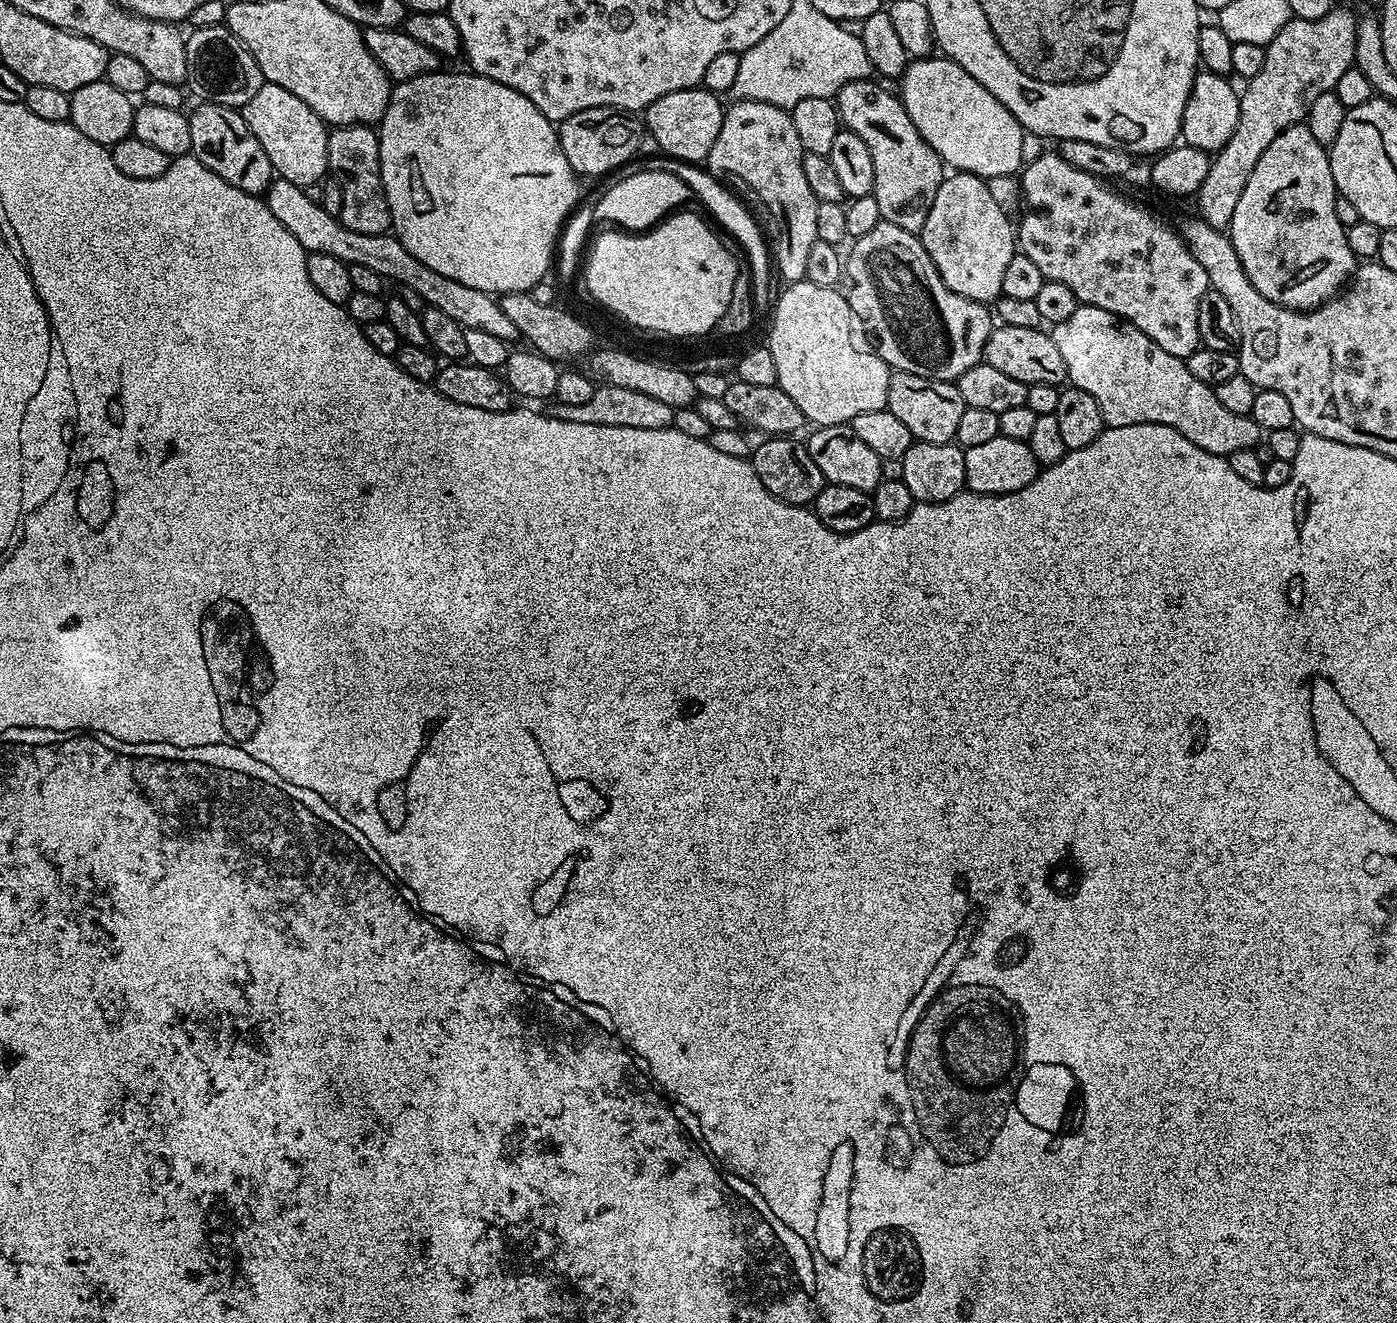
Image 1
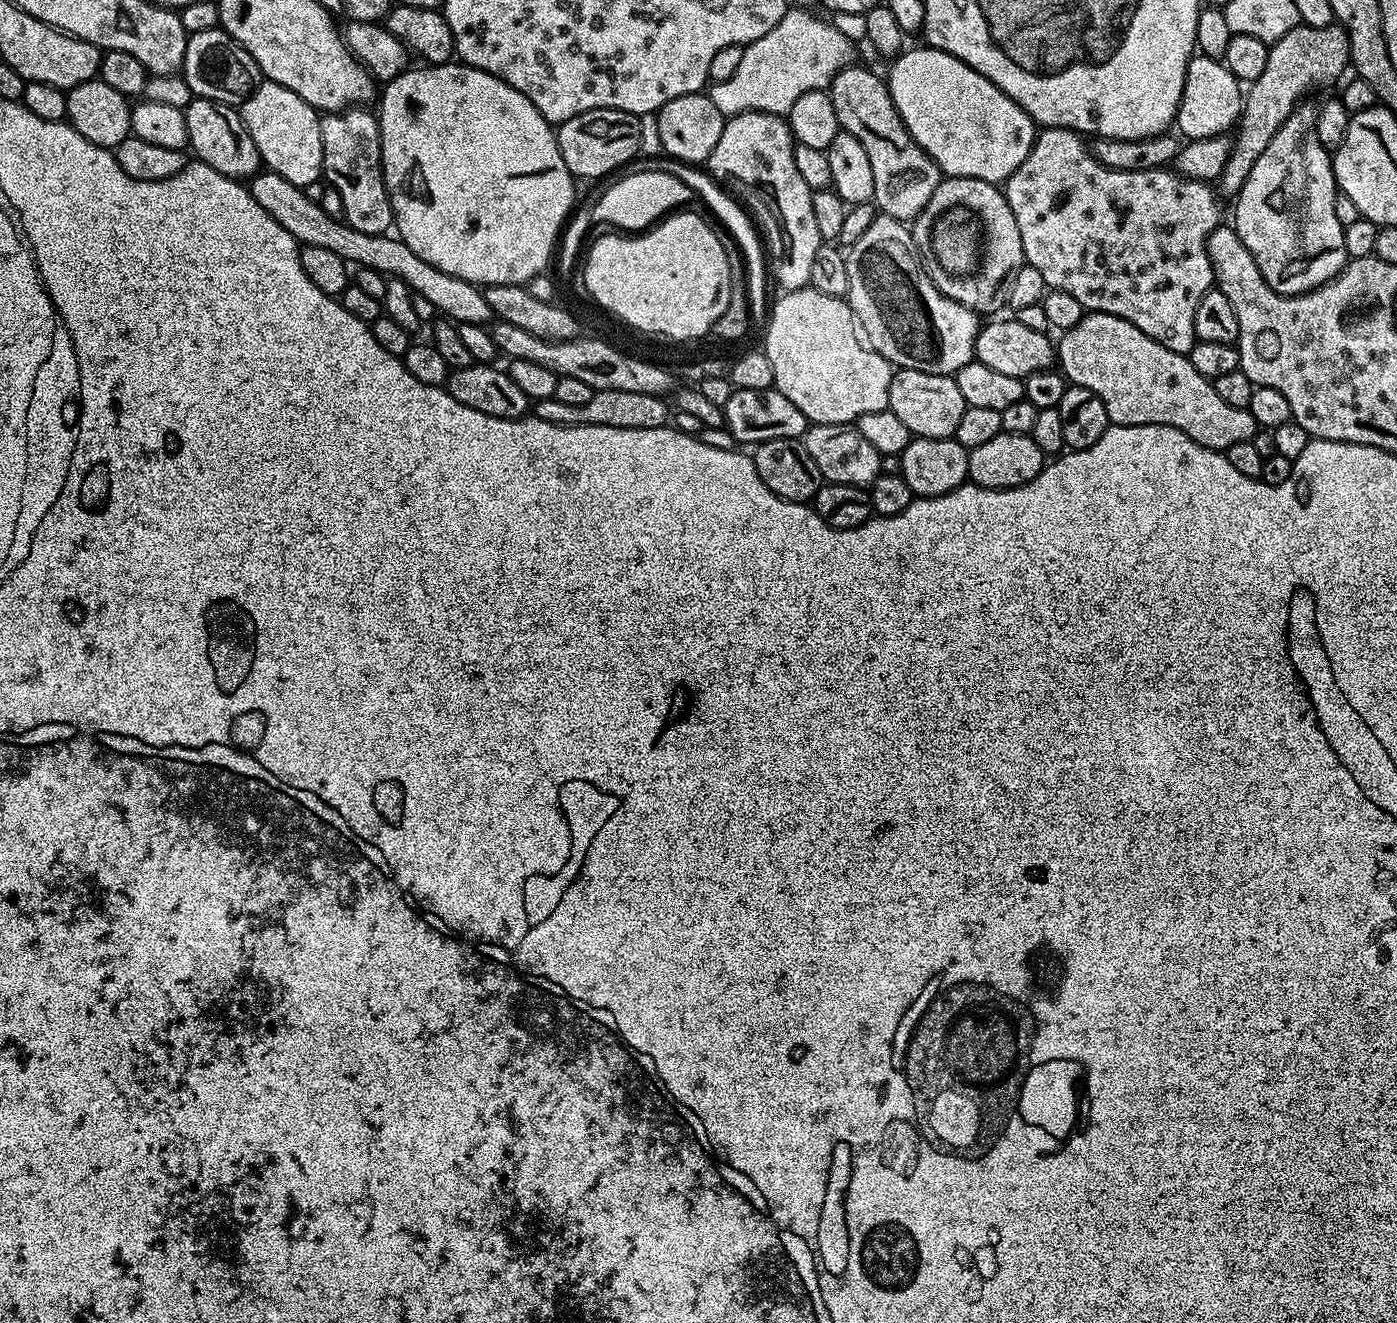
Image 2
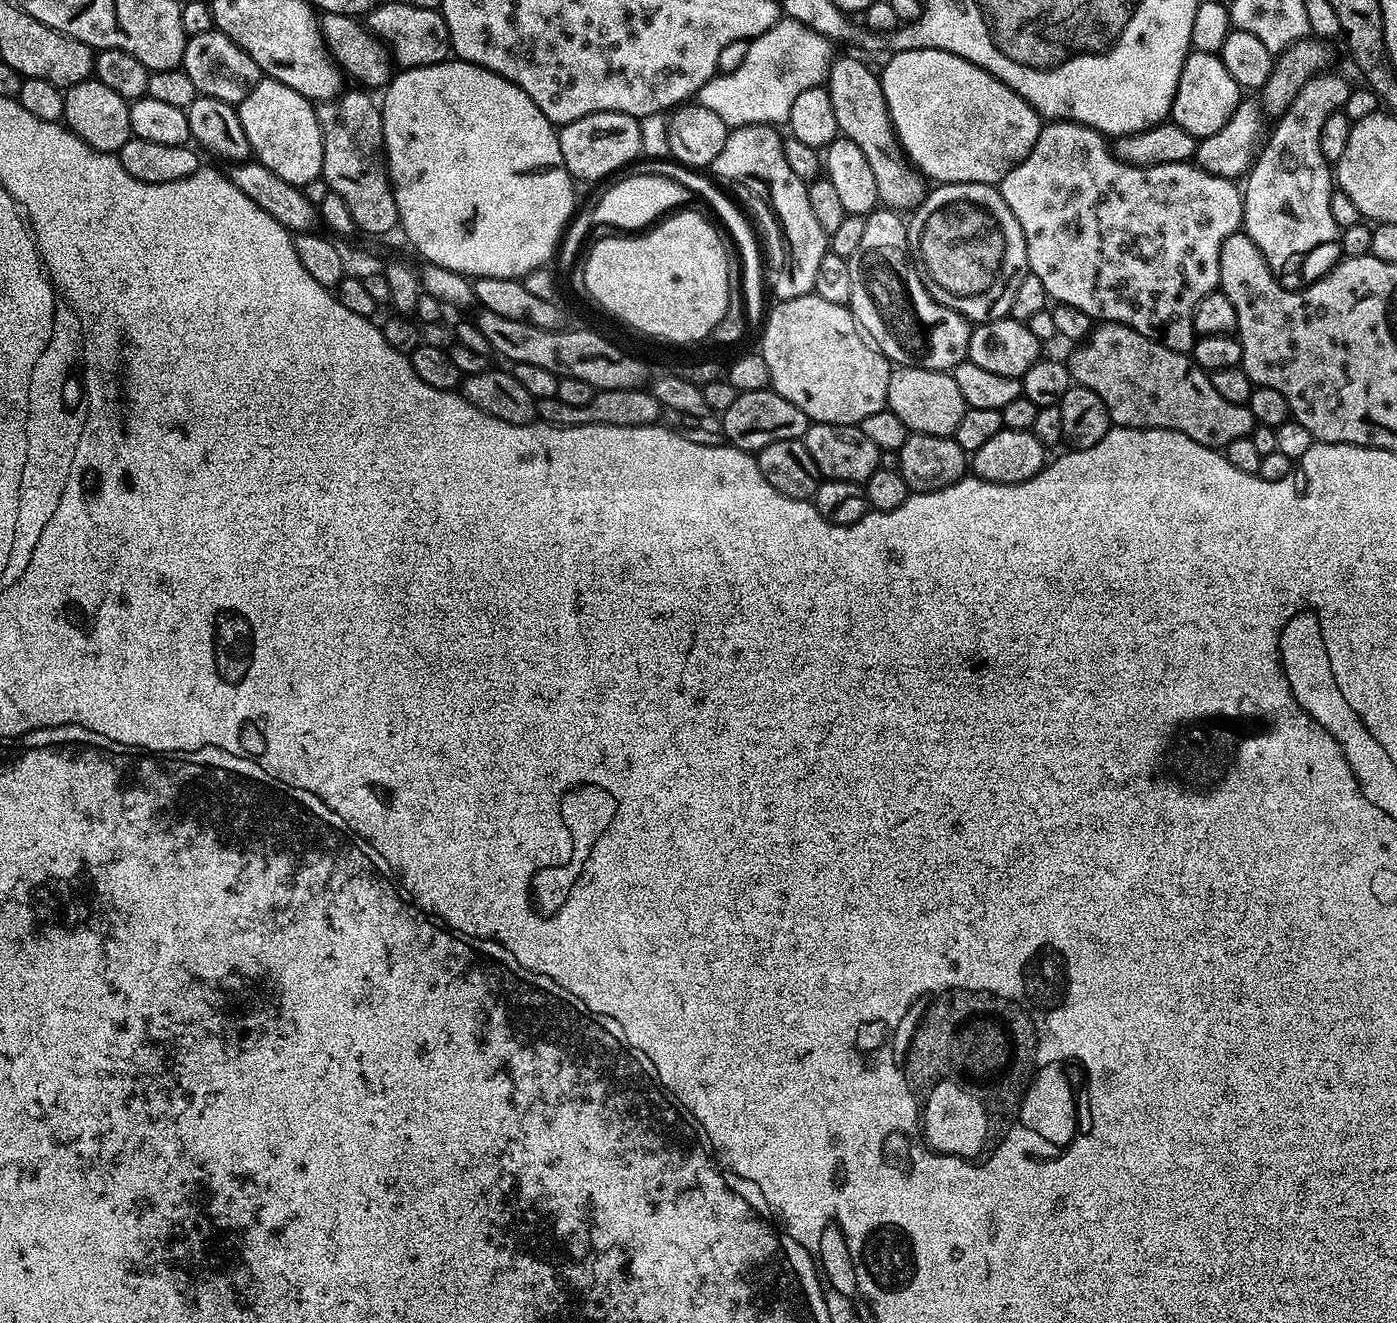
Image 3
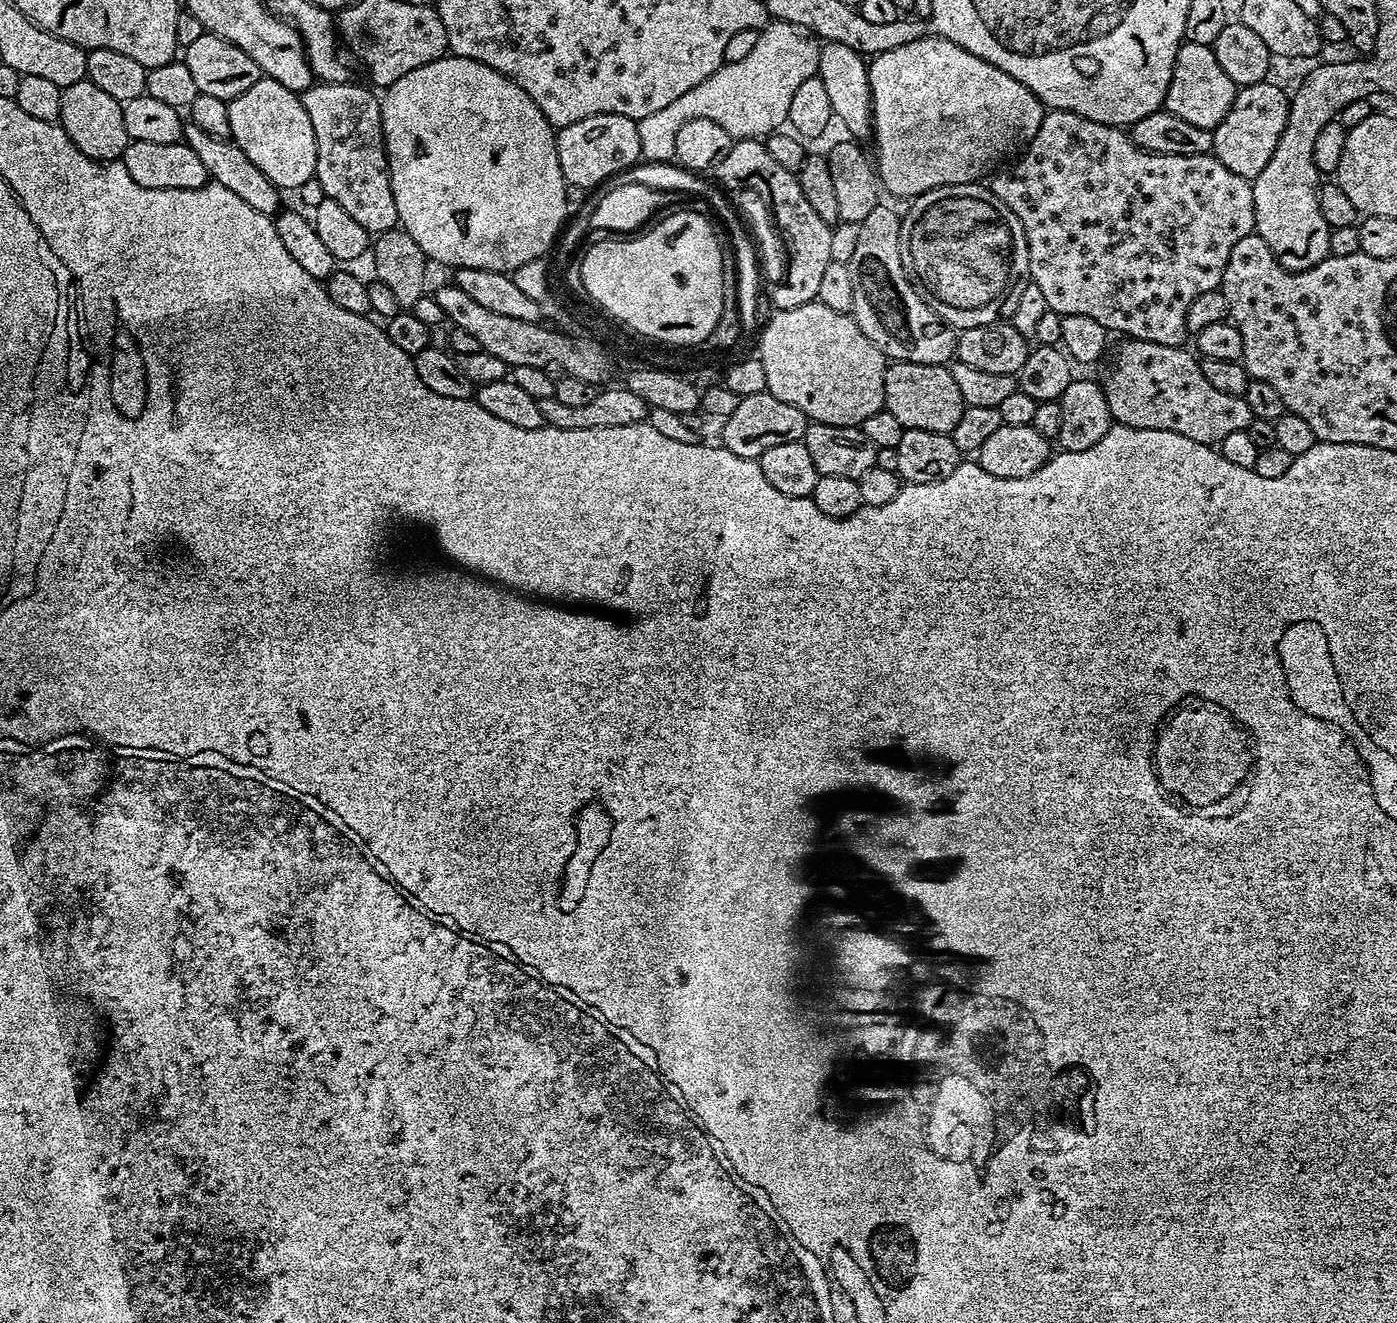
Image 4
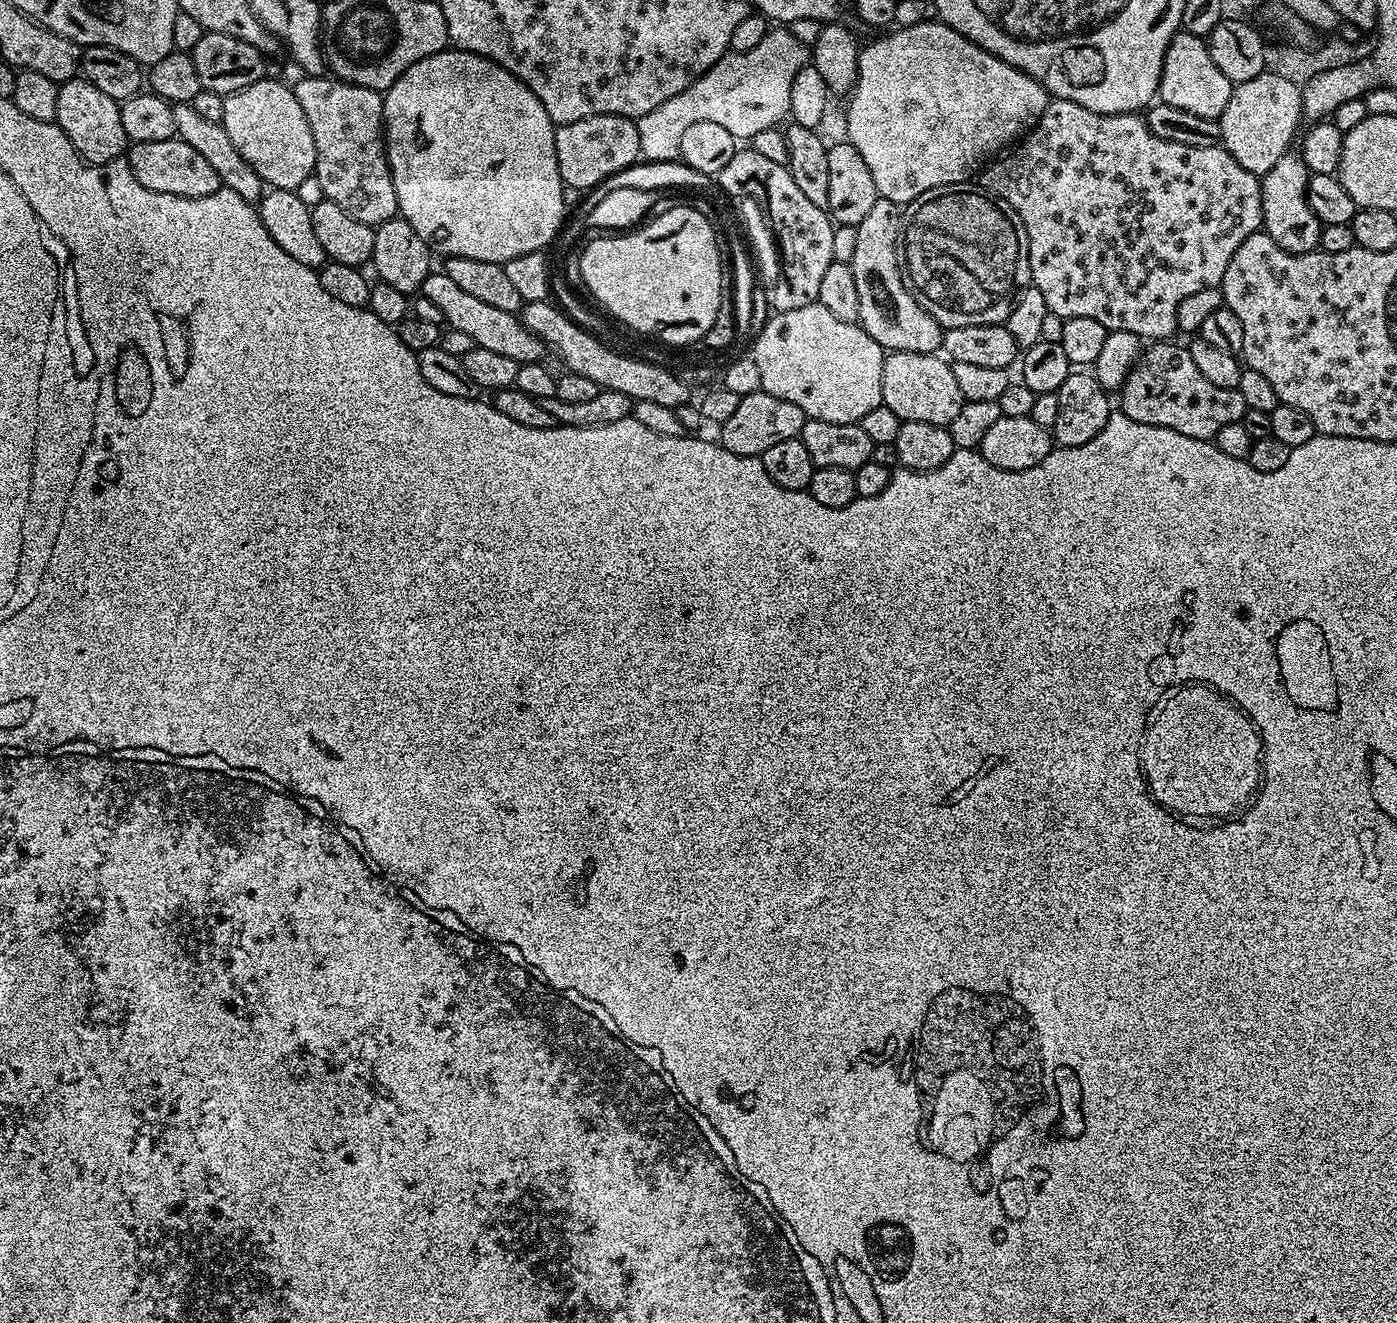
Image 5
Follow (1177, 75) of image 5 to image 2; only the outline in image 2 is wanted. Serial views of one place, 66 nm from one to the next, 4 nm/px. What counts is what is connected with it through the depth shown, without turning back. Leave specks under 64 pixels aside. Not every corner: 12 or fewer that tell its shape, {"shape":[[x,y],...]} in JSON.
{"shape":[[1193,55],[1174,121],[1185,141],[1225,135],[1241,81]]}

